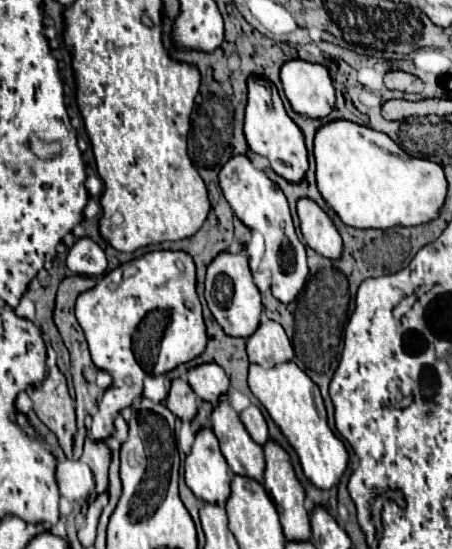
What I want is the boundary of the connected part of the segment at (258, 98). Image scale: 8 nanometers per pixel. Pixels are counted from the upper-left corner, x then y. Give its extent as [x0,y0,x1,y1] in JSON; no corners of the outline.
[244,75,308,183]

